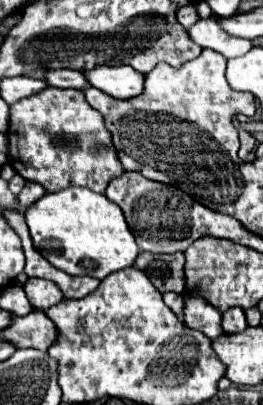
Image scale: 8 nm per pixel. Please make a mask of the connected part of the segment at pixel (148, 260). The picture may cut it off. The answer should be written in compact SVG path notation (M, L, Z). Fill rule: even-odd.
M141 252L141 256L135 260L135 266L151 274L153 284L161 292L185 292L185 276L183 276L183 264L185 264L185 254L177 254L177 262L173 256L173 276L171 276L171 256L161 256L161 254L147 254Z

